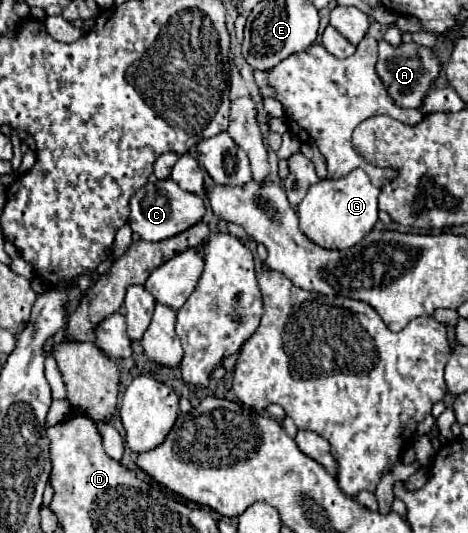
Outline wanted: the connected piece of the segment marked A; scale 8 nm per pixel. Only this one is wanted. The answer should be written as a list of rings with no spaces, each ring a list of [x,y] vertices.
[[[379,42],[379,62],[377,62],[377,76],[381,78],[385,92],[391,100],[401,108],[421,108],[421,98],[429,94],[429,86],[437,80],[441,70],[441,62],[437,60],[435,52],[427,46],[415,42],[401,42],[399,46],[391,46],[389,42]]]

